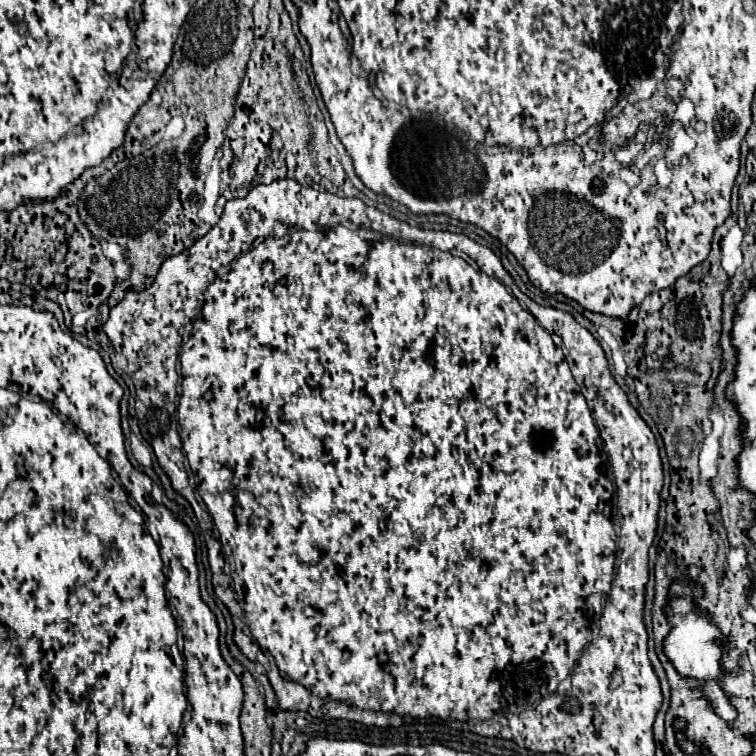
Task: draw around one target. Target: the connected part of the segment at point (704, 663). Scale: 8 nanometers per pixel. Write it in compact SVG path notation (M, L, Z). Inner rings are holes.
M674 582L670 588L670 604L668 604L668 620L672 624L672 630L668 634L668 638L664 640L664 652L668 656L668 660L674 664L674 668L682 674L682 676L694 676L704 680L704 694L708 696L708 700L712 702L712 708L718 716L722 716L728 724L732 724L732 720L736 718L736 710L730 704L728 696L720 690L718 686L718 674L720 670L720 656L722 656L722 648L718 646L716 640L722 640L722 634L716 626L712 626L708 622L706 614L696 614L694 606L692 606L692 598L698 594L698 590L692 584L682 584L682 582Z

